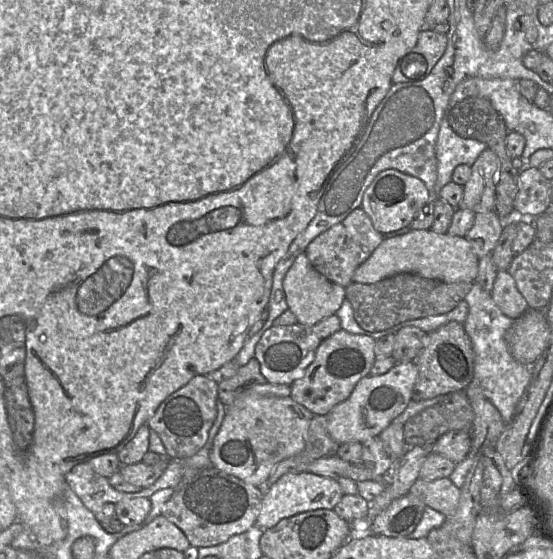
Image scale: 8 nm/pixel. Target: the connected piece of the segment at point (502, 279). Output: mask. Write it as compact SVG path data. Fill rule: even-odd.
M506 270L497 272L491 295L502 313L513 320L521 317L529 309L514 278Z

